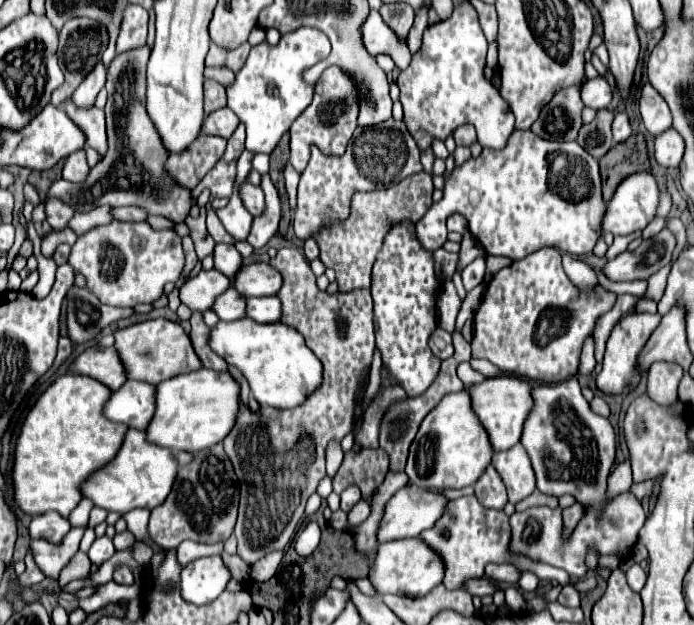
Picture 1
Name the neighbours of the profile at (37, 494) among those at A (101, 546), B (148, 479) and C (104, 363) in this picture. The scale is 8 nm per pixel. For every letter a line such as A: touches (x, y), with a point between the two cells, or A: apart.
A: apart
B: touches (105, 466)
C: touches (94, 379)

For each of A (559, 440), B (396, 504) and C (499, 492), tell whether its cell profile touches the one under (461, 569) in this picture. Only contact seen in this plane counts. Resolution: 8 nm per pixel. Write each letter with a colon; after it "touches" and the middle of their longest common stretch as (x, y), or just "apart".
A: touches (510, 537)
B: touches (437, 520)
C: touches (484, 505)

